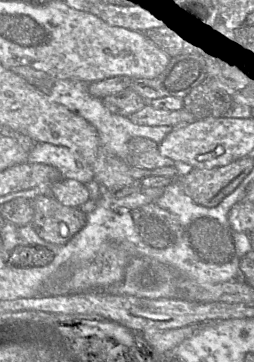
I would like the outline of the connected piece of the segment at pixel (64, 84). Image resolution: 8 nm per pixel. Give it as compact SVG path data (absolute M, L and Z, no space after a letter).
M58 79L49 91L49 96L53 101L65 106L92 124L98 132L101 146L108 154L125 160L127 143L130 139L144 137L158 144L173 130L174 127L170 126L138 125L131 122L127 116L123 117L112 113L105 107L101 99L90 95L89 84L76 79Z

